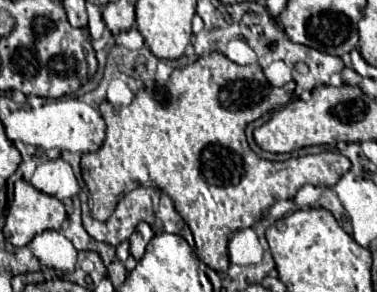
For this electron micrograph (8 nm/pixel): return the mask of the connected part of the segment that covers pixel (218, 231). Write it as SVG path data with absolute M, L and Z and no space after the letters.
M218 51L202 55L194 65L174 69L168 81L138 91L134 101L128 107L120 107L118 113L114 105L104 101L100 113L108 125L106 139L98 151L82 155L80 161L82 177L92 197L92 215L98 221L108 221L118 199L128 191L140 185L156 187L172 197L176 211L192 229L198 258L214 271L226 271L230 267L228 239L234 231L252 227L262 217L264 209L274 201L292 199L302 185L334 187L350 169L350 161L342 153L322 151L316 155L292 157L288 161L268 161L260 159L250 149L244 135L246 125L270 109L284 107L288 101L290 93L282 87L272 87L258 63L242 67Z

